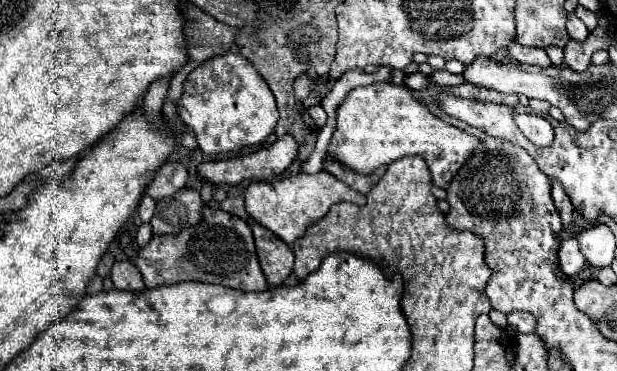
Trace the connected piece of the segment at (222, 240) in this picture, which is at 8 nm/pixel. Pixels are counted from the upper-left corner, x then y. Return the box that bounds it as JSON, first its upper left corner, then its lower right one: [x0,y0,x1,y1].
[134,206,266,292]

